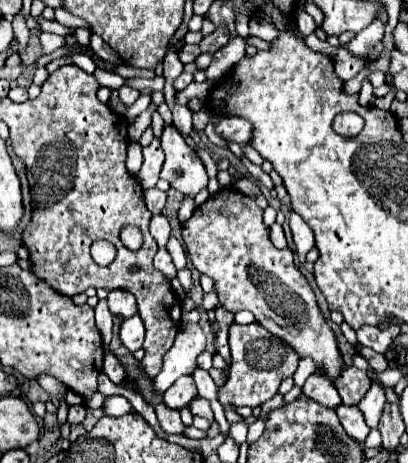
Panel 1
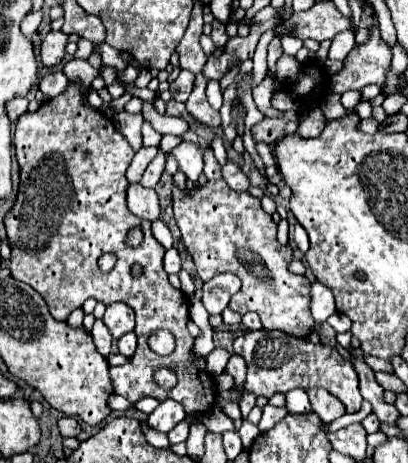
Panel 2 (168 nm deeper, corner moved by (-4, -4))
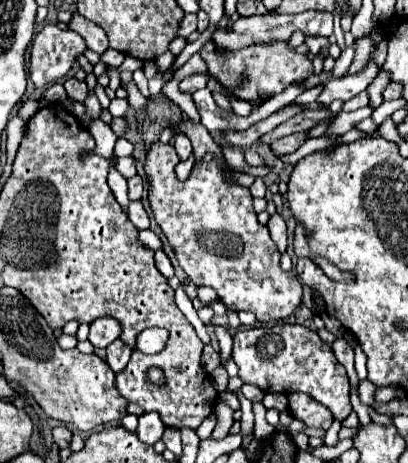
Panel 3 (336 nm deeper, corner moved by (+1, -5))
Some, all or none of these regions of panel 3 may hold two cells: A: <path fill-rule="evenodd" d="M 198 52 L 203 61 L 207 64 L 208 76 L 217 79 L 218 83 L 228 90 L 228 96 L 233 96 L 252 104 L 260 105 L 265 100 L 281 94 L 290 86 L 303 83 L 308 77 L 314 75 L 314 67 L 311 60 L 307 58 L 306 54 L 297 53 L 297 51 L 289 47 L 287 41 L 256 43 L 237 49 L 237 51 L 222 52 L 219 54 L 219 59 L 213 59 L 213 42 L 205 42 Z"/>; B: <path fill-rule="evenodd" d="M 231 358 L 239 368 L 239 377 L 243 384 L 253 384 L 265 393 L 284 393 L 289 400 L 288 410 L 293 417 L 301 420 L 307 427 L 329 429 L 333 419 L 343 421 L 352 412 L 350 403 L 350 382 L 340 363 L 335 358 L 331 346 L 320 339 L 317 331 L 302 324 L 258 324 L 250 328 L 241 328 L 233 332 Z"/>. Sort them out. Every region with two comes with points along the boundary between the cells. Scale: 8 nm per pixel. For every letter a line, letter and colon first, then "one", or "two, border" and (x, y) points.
A: one
B: two, border (287, 394), (294, 391), (309, 394), (321, 402), (334, 418)

